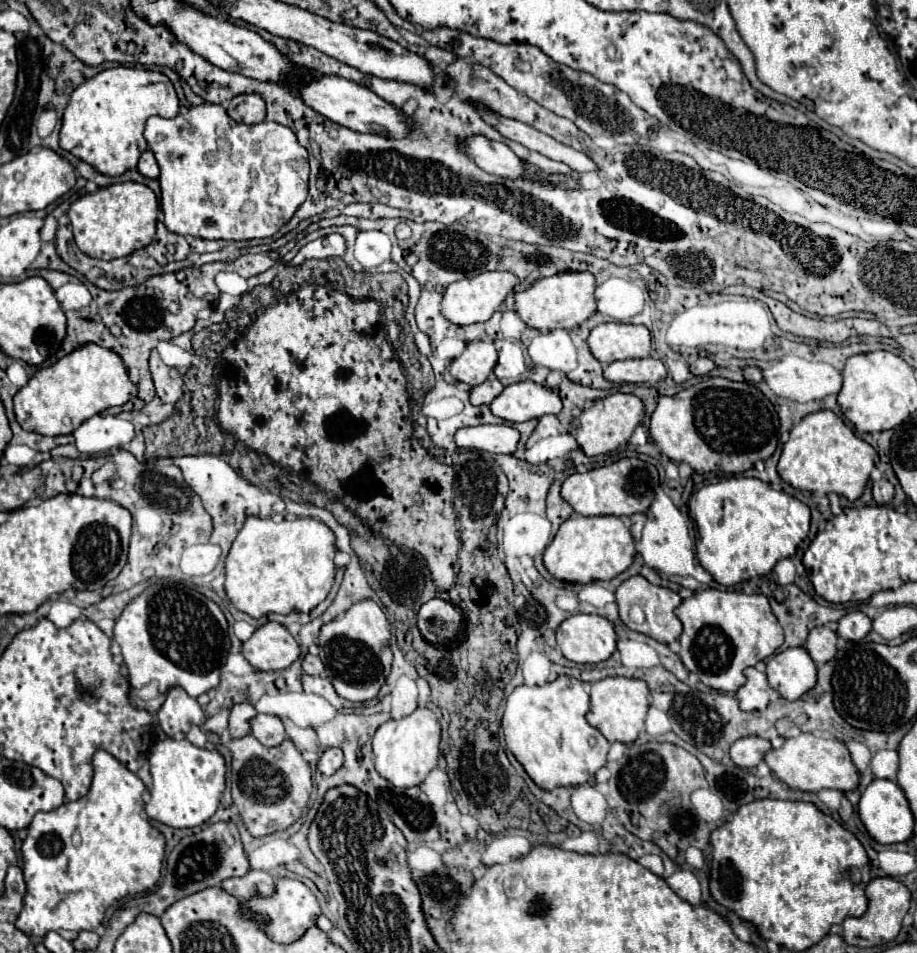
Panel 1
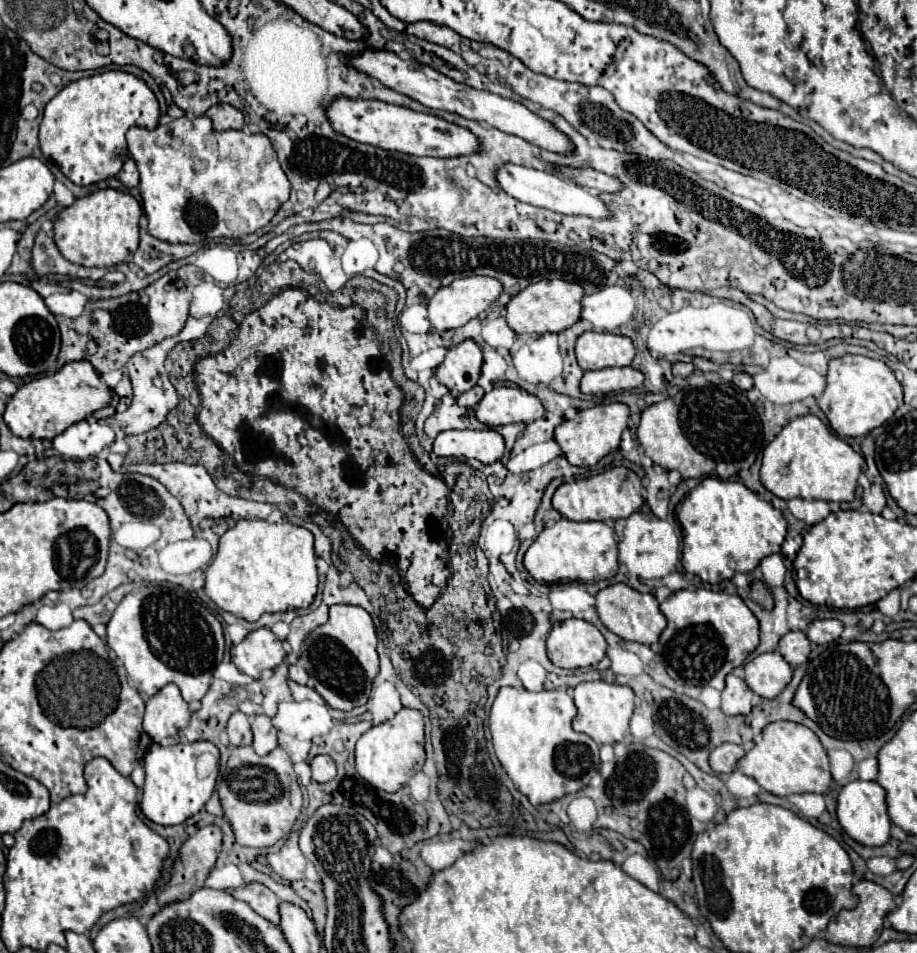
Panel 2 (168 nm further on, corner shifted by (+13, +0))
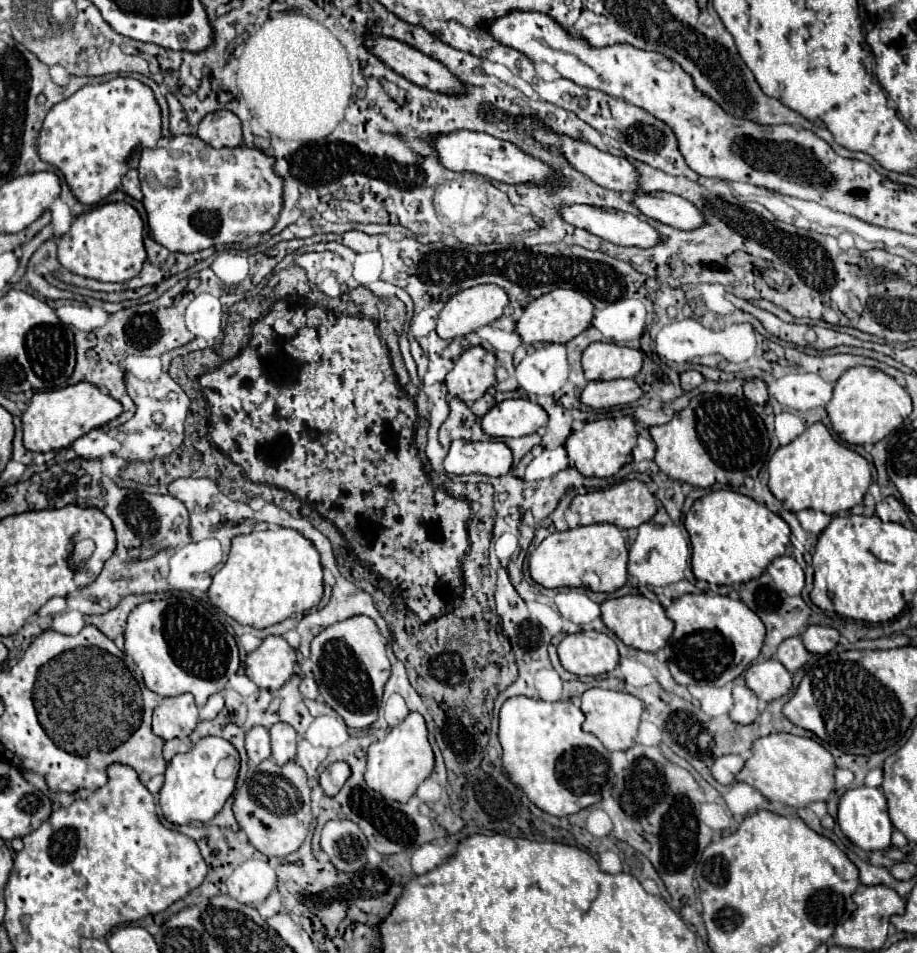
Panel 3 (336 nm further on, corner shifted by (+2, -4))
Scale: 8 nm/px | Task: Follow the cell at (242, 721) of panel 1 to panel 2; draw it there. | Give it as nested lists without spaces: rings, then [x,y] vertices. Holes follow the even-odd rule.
[[[234,712],[226,724],[228,740],[232,746],[242,746],[242,744],[252,744],[252,732],[250,732],[250,722],[244,712]]]

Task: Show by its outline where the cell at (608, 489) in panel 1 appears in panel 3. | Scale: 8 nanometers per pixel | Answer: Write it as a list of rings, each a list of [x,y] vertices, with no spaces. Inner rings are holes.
[[[629,480],[629,482],[617,484],[609,490],[599,490],[593,494],[573,498],[571,510],[579,514],[579,524],[583,524],[583,526],[587,526],[587,524],[613,524],[617,528],[637,528],[655,516],[657,502],[655,502],[655,496],[647,490],[647,486],[643,482]]]

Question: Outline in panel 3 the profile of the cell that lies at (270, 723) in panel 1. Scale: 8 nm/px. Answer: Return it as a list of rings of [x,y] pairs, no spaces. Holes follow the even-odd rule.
[[[275,724],[271,730],[271,748],[273,748],[273,760],[275,764],[283,766],[291,760],[295,760],[295,754],[297,754],[297,732],[295,728],[291,728],[289,724]]]

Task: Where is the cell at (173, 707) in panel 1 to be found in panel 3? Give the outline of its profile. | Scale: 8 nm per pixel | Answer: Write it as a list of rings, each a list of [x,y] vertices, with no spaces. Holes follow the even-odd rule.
[[[191,694],[163,698],[153,712],[153,732],[163,740],[187,738],[199,722],[199,710]]]

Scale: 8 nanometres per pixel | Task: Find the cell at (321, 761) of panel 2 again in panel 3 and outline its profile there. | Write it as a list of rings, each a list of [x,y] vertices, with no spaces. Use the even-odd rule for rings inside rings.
[[[333,762],[331,766],[327,766],[323,772],[321,772],[321,778],[319,778],[319,784],[323,788],[323,792],[327,796],[335,796],[347,782],[347,778],[351,776],[351,770],[345,762]]]

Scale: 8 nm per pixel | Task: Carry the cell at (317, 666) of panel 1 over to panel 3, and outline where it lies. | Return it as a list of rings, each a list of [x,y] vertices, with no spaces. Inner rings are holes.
[[[309,674],[309,676],[305,676],[305,678],[301,680],[299,690],[301,690],[301,694],[303,694],[305,698],[309,698],[309,700],[315,700],[315,698],[319,696],[317,684],[315,684],[315,680],[313,680],[313,676],[311,676],[311,674]]]

